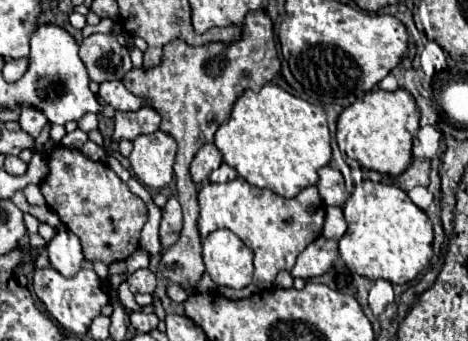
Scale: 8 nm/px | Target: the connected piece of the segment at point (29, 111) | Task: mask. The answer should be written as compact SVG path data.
M25 106L25 108L21 108L19 124L21 124L21 130L23 130L23 132L27 132L27 134L33 136L33 138L37 138L39 132L45 128L47 120L45 120L45 116L43 116L41 110L35 110L35 108Z

